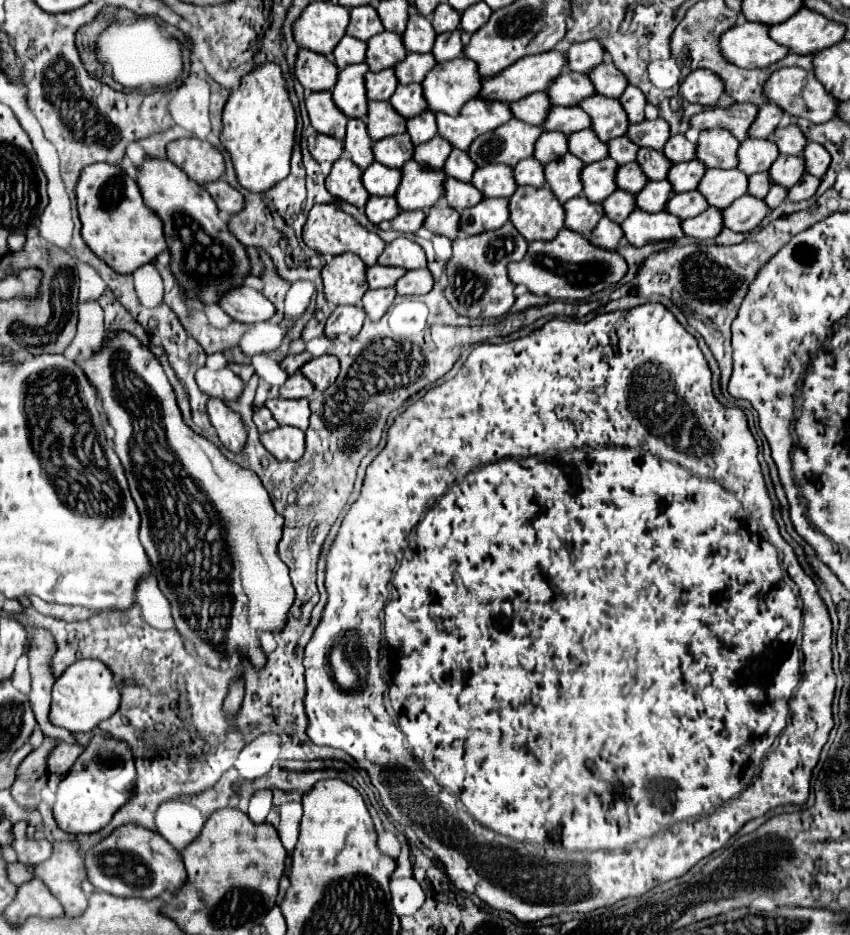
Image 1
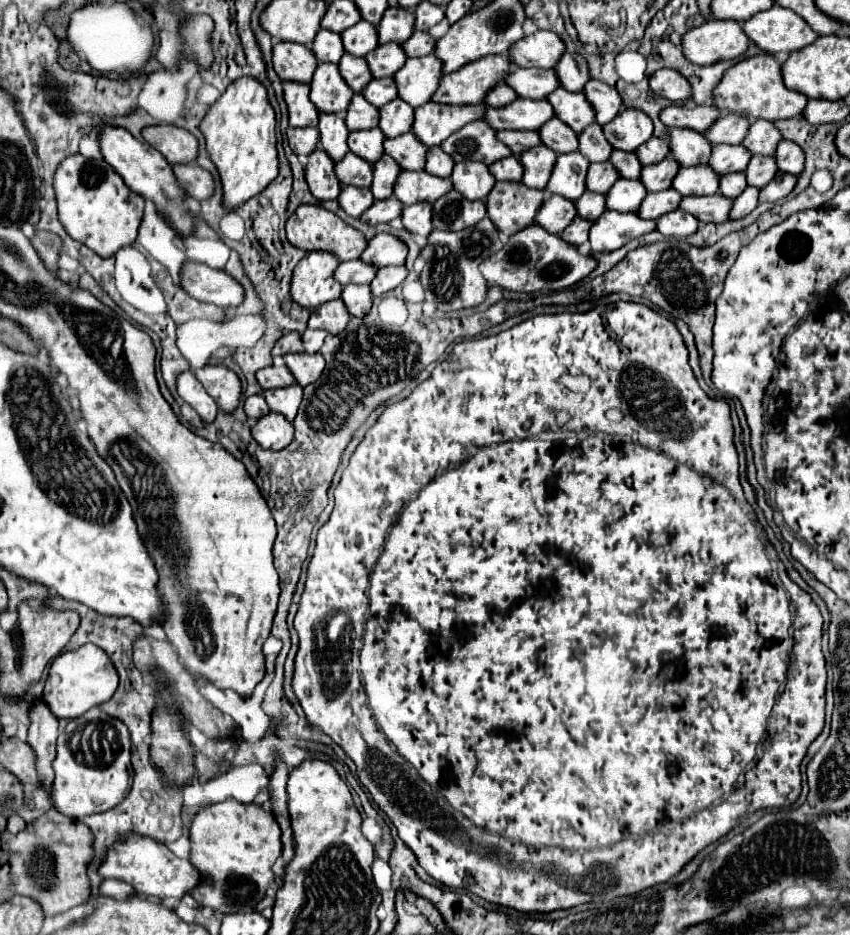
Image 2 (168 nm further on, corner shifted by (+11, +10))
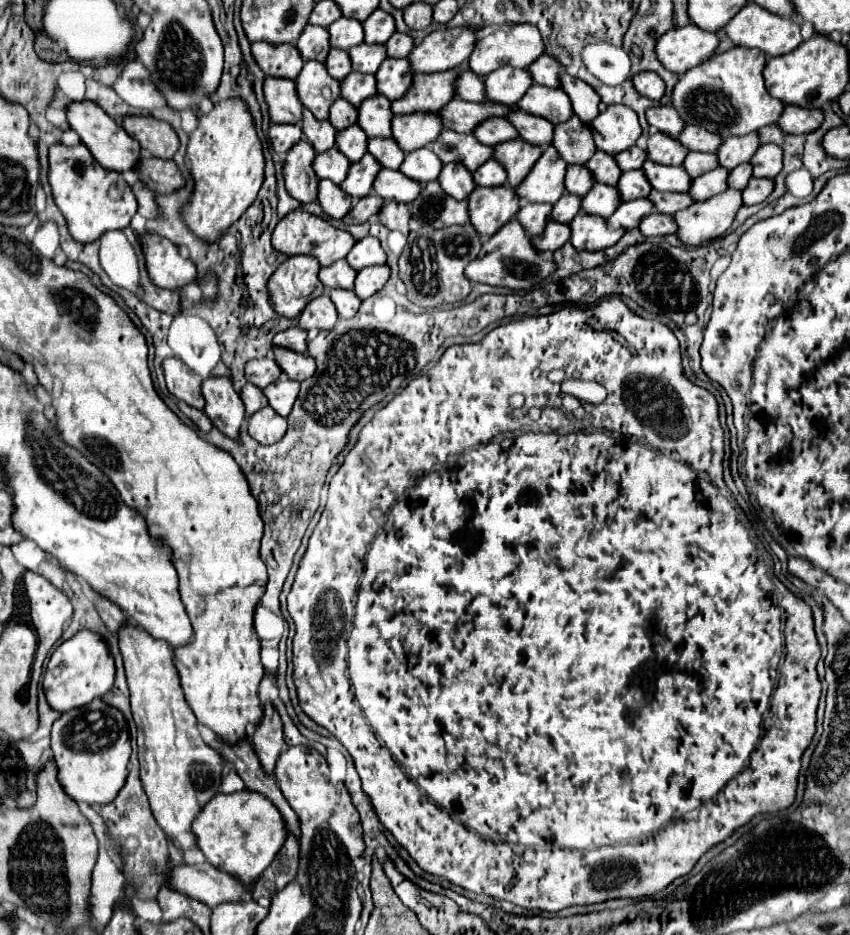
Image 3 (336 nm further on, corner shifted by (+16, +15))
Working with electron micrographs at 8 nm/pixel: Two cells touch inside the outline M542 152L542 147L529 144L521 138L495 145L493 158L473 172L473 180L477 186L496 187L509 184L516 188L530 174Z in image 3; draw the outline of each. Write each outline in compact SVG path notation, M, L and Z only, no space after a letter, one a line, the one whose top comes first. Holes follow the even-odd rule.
M518 138L495 145L493 158L497 159L508 173L507 184L516 188L530 174L532 166L535 166L535 162L540 159L542 152L542 147Z
M491 158L473 172L473 180L477 186L496 187L507 184L508 173L497 159Z

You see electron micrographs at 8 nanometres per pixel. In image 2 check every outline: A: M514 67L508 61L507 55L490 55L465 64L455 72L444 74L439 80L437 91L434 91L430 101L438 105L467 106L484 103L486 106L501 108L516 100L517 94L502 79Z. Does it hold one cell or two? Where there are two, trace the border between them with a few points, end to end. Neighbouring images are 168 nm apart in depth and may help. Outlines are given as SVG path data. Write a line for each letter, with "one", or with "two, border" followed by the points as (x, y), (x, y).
A: two, border (501, 83), (496, 83), (484, 95), (484, 102)

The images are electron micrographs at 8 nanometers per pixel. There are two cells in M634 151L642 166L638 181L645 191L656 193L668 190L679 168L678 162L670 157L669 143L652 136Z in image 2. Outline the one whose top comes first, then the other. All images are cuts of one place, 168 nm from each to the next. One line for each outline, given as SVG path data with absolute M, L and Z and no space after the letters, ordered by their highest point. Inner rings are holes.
M655 136L634 151L642 167L657 164L670 155L669 143Z
M668 155L657 164L642 167L638 181L647 193L662 192L662 190L668 190L671 187L678 168L678 162L673 161L673 157Z

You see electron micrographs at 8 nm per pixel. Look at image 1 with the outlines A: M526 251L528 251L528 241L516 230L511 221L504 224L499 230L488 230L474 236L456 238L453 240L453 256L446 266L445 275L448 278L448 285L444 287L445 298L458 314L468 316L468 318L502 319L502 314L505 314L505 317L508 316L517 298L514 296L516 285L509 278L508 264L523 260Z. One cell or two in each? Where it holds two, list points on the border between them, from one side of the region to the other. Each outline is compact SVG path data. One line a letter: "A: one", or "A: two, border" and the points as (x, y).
A: one

